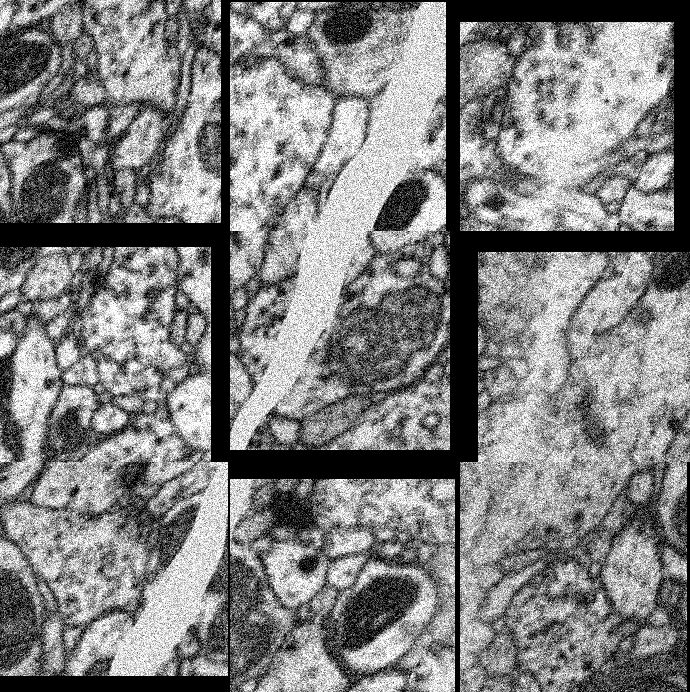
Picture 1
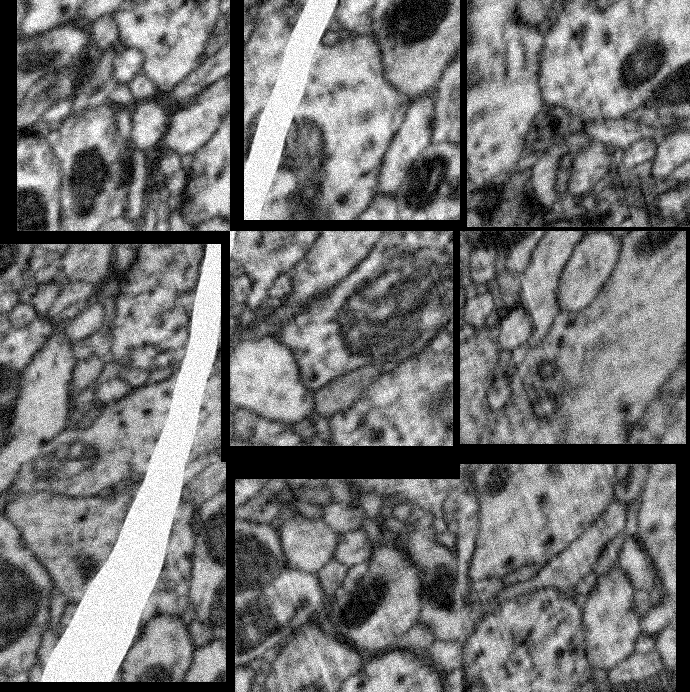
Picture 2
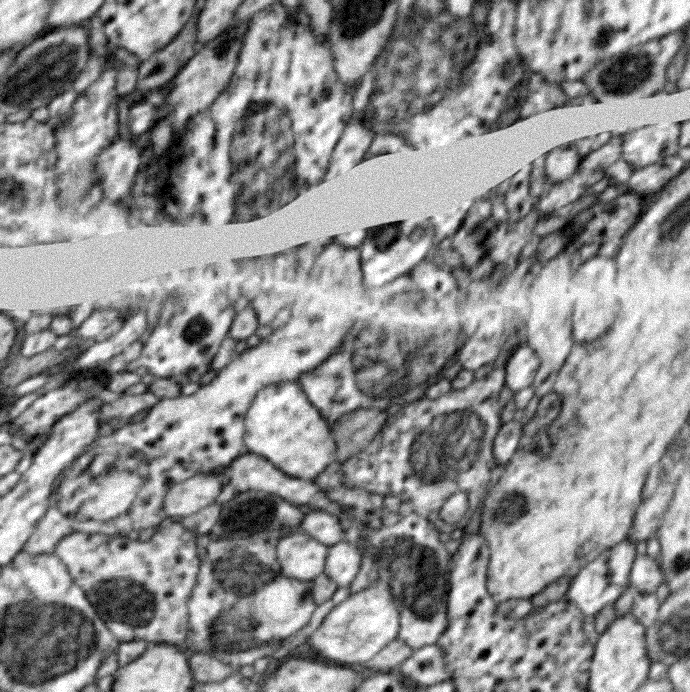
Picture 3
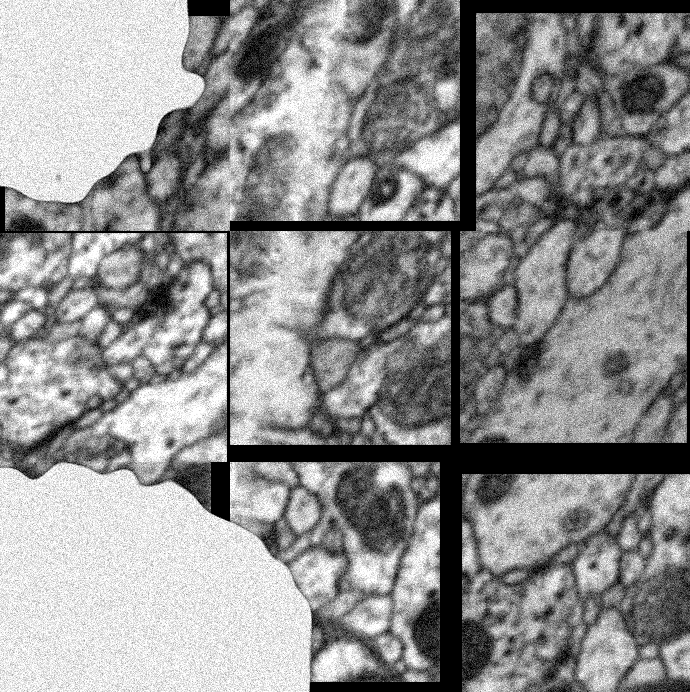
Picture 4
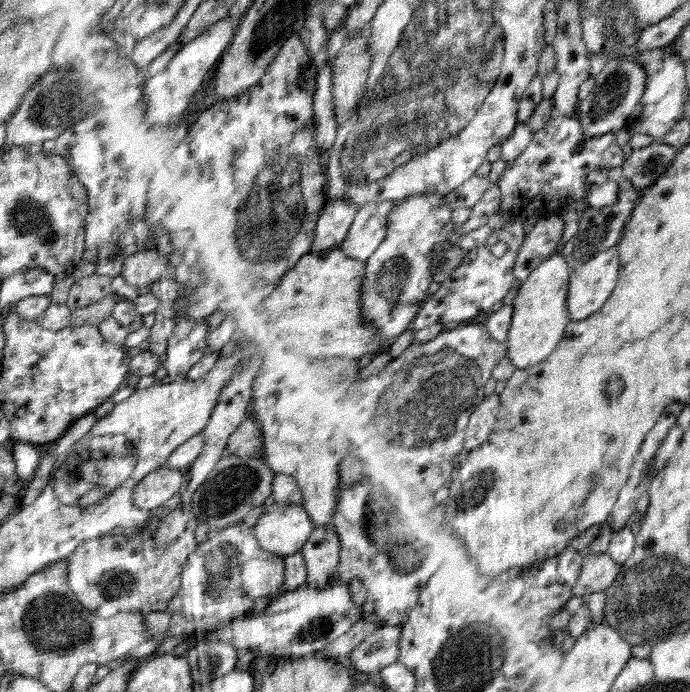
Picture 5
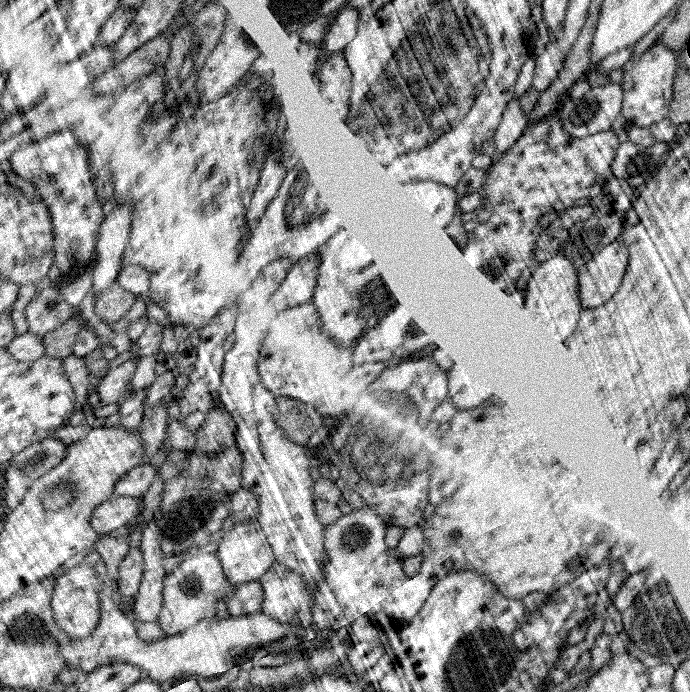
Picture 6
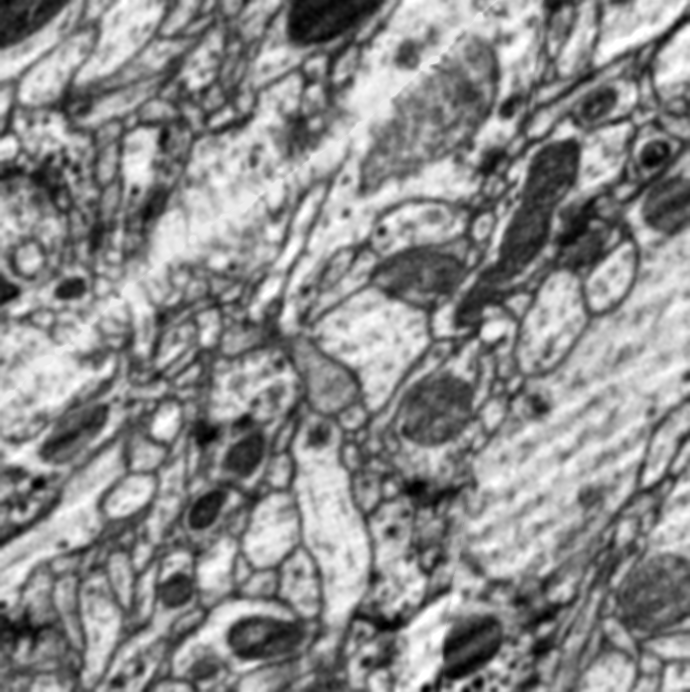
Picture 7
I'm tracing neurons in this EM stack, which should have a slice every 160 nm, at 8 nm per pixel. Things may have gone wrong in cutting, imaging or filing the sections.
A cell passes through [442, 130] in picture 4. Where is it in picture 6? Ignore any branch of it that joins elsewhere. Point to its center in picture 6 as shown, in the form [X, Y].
[429, 81]

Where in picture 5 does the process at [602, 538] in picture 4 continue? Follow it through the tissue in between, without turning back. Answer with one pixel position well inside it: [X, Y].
[600, 570]

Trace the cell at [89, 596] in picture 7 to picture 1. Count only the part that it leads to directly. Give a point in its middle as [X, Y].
[97, 563]

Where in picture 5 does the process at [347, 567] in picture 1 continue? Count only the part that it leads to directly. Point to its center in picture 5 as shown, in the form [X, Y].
[321, 554]

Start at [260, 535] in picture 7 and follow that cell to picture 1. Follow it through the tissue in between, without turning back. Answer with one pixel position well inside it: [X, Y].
[296, 571]

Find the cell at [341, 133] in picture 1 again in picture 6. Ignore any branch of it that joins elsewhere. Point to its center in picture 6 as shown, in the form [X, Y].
[269, 281]

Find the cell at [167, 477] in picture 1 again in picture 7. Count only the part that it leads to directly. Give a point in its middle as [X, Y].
[137, 490]

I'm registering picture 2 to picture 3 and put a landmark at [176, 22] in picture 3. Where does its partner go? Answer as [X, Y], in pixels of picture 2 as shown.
[194, 39]

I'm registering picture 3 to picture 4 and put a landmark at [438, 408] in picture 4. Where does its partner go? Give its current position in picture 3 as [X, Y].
[462, 471]

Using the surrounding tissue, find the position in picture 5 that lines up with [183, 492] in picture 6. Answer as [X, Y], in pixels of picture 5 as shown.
[217, 466]

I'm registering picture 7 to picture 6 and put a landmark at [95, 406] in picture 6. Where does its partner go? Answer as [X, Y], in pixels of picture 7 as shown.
[138, 375]

